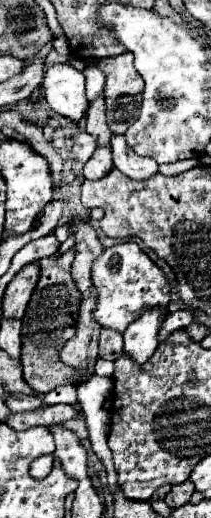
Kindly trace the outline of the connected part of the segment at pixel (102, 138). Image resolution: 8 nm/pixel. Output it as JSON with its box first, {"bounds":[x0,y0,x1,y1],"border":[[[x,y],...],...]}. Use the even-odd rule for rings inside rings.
{"bounds":[87,96,111,146],"border":[[[97,96],[93,102],[91,102],[91,108],[89,108],[89,114],[87,114],[87,134],[95,136],[97,138],[97,144],[99,146],[107,146],[109,144],[109,138],[111,138],[111,130],[105,122],[105,96]]]}

